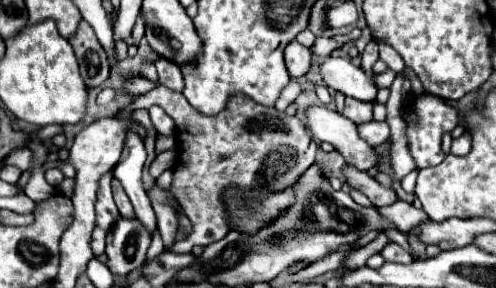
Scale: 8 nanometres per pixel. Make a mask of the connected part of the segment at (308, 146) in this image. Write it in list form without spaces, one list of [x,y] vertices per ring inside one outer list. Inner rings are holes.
[[[158,86],[132,101],[127,108],[135,111],[149,109],[153,105],[164,108],[164,112],[176,124],[174,138],[178,142],[178,158],[170,192],[180,202],[184,214],[194,218],[194,230],[190,236],[174,244],[172,252],[176,254],[188,254],[192,246],[208,246],[218,242],[230,232],[220,200],[220,194],[226,190],[226,186],[238,186],[246,198],[266,196],[266,192],[278,192],[290,186],[304,170],[314,164],[316,142],[312,140],[304,122],[296,116],[288,116],[286,112],[278,112],[276,108],[260,106],[246,94],[230,96],[222,112],[206,116],[194,110],[184,94]]]

